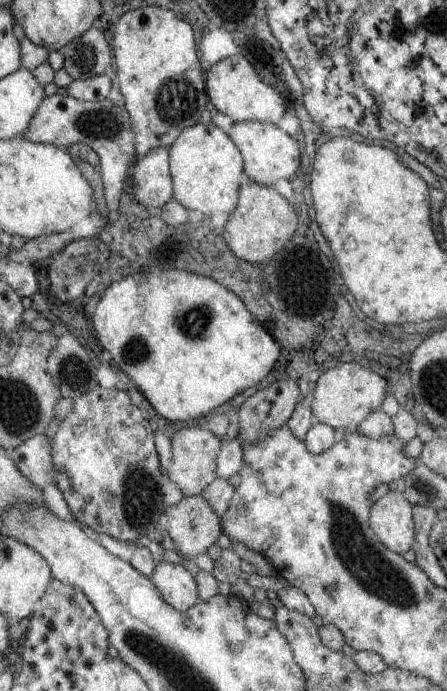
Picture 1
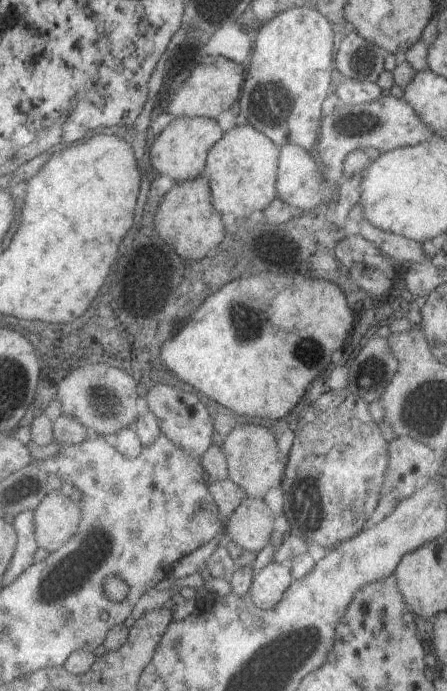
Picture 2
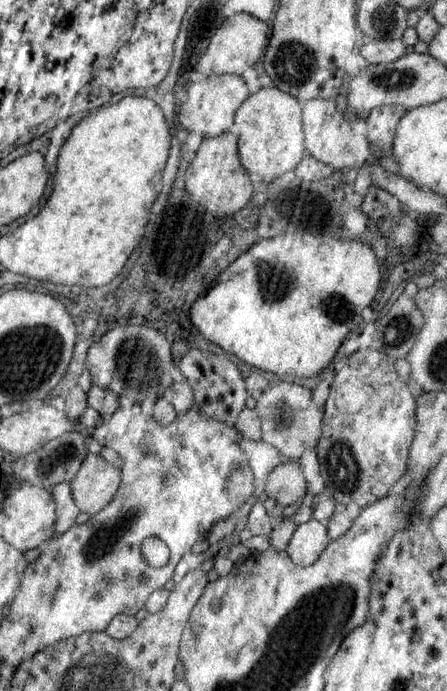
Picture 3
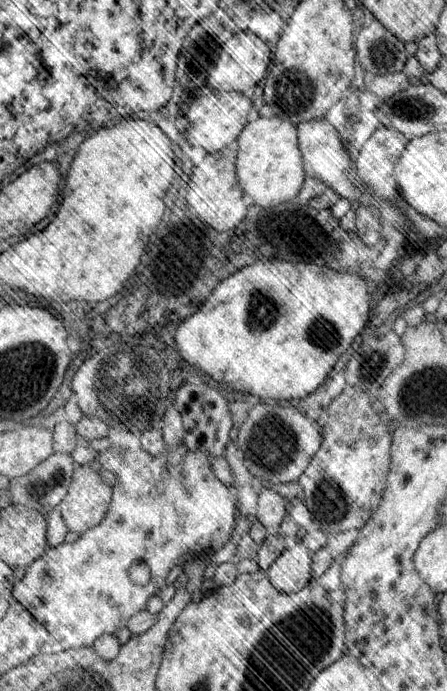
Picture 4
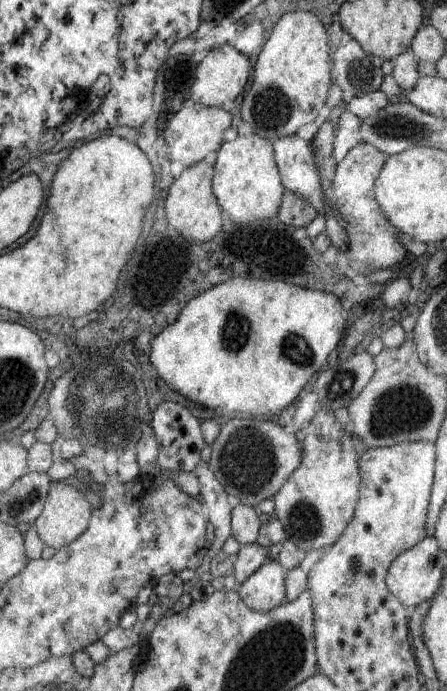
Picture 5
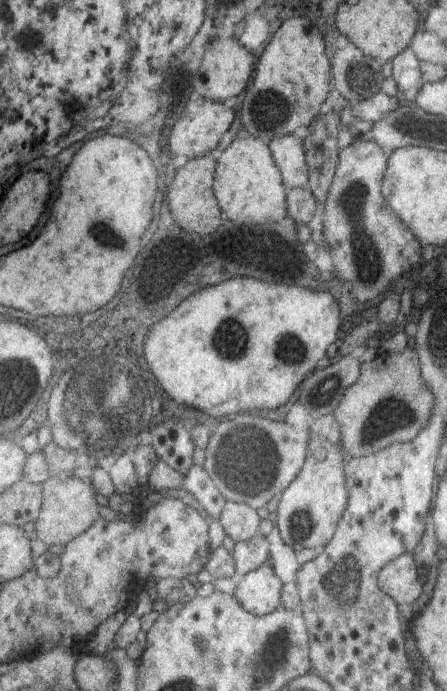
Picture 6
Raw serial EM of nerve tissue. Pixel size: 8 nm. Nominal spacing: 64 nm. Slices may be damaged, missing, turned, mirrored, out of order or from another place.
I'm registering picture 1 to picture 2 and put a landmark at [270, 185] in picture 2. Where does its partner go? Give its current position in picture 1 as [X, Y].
[176, 185]

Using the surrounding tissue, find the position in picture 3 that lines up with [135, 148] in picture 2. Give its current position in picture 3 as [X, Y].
[160, 110]

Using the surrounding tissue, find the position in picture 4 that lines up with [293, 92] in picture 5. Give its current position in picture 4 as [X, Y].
[316, 75]

